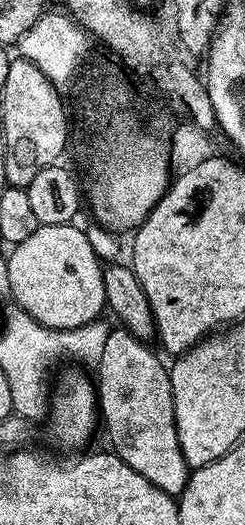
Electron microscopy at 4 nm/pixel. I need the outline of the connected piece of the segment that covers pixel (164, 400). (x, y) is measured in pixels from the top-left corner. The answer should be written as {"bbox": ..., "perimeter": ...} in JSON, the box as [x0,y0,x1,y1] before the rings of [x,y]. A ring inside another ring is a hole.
{"bbox":[95,330,191,497],"perimeter":[[[110,330],[103,355],[95,366],[97,406],[113,454],[131,465],[135,473],[147,477],[151,485],[177,497],[187,485],[191,468],[179,449],[169,367],[161,364],[160,357],[149,346],[130,331]]]}

